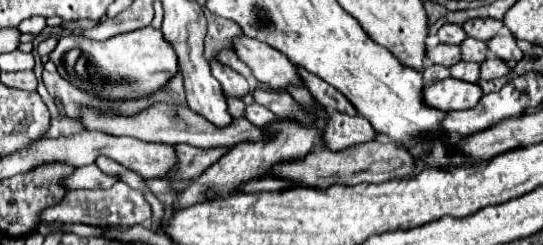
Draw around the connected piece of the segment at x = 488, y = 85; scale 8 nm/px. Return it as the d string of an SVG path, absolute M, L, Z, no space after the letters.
M495 78L495 80L479 80L479 86L483 90L483 94L491 94L499 88L503 88L503 84L507 84L507 78Z

